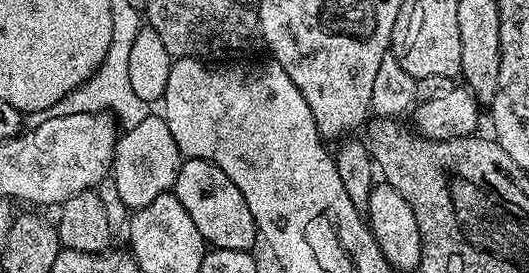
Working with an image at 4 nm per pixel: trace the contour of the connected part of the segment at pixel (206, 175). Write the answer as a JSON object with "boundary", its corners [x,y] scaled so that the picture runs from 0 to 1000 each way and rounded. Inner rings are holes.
{"boundary":[[[384,579],[350,582],[325,707],[348,747],[355,791],[363,791],[363,821],[378,835],[378,864],[403,912],[473,923],[490,883],[488,824],[480,817],[476,777],[469,777],[454,689],[446,689],[405,593],[388,593]]]}

